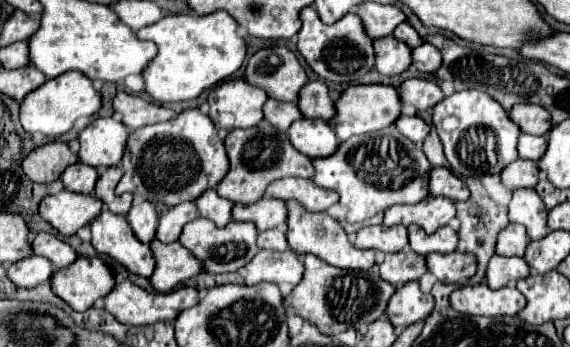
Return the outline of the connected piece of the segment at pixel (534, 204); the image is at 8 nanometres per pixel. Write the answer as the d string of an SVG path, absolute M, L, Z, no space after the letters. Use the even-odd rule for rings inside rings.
M535 189L513 191L509 221L523 225L531 239L543 239L547 235L547 209Z

